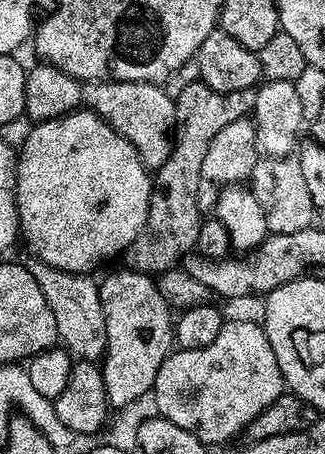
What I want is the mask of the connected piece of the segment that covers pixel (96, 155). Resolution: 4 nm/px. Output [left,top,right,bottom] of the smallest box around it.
[17,111,151,274]

